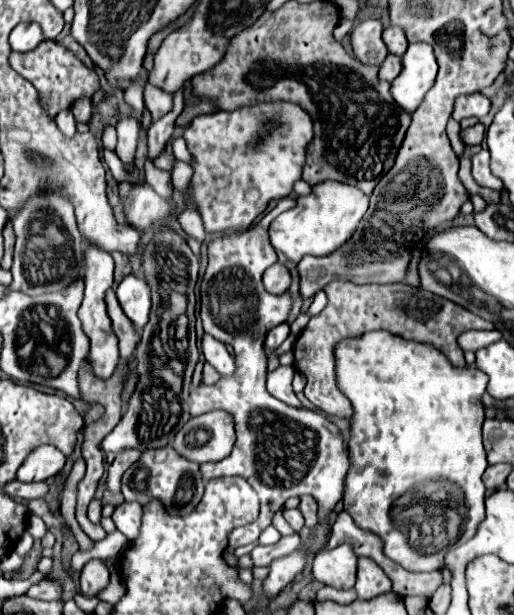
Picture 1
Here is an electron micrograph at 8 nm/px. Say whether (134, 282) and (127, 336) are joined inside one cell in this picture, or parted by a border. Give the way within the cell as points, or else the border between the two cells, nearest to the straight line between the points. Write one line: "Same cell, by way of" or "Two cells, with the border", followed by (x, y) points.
Two cells, with the border (115, 291), (118, 302), (120, 303), (120, 306), (122, 307), (124, 314), (132, 321), (134, 328), (139, 333), (141, 333)

